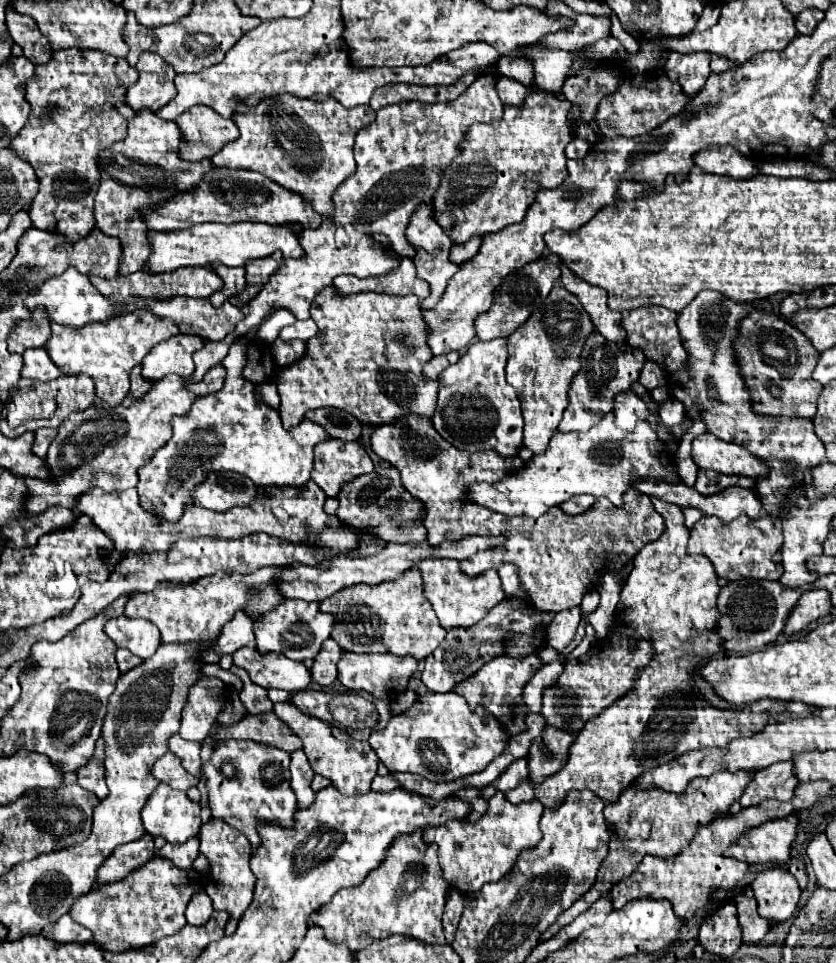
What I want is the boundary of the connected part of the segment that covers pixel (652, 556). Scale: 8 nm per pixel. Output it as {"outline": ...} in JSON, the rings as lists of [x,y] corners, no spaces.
{"outline":[[[654,497],[652,503],[664,517],[666,531],[632,559],[634,569],[620,591],[612,629],[618,635],[628,635],[632,641],[650,641],[654,657],[636,673],[632,691],[582,727],[570,745],[566,767],[542,783],[526,779],[526,783],[506,793],[510,803],[538,799],[546,809],[558,809],[572,789],[590,789],[610,803],[650,767],[668,763],[686,751],[726,747],[732,739],[754,735],[754,731],[748,731],[750,727],[760,724],[764,727],[768,723],[766,713],[758,717],[758,713],[714,709],[690,693],[696,665],[702,665],[722,649],[724,639],[716,633],[720,617],[716,597],[720,585],[712,563],[704,555],[686,553],[688,529],[684,527],[682,509]]]}

